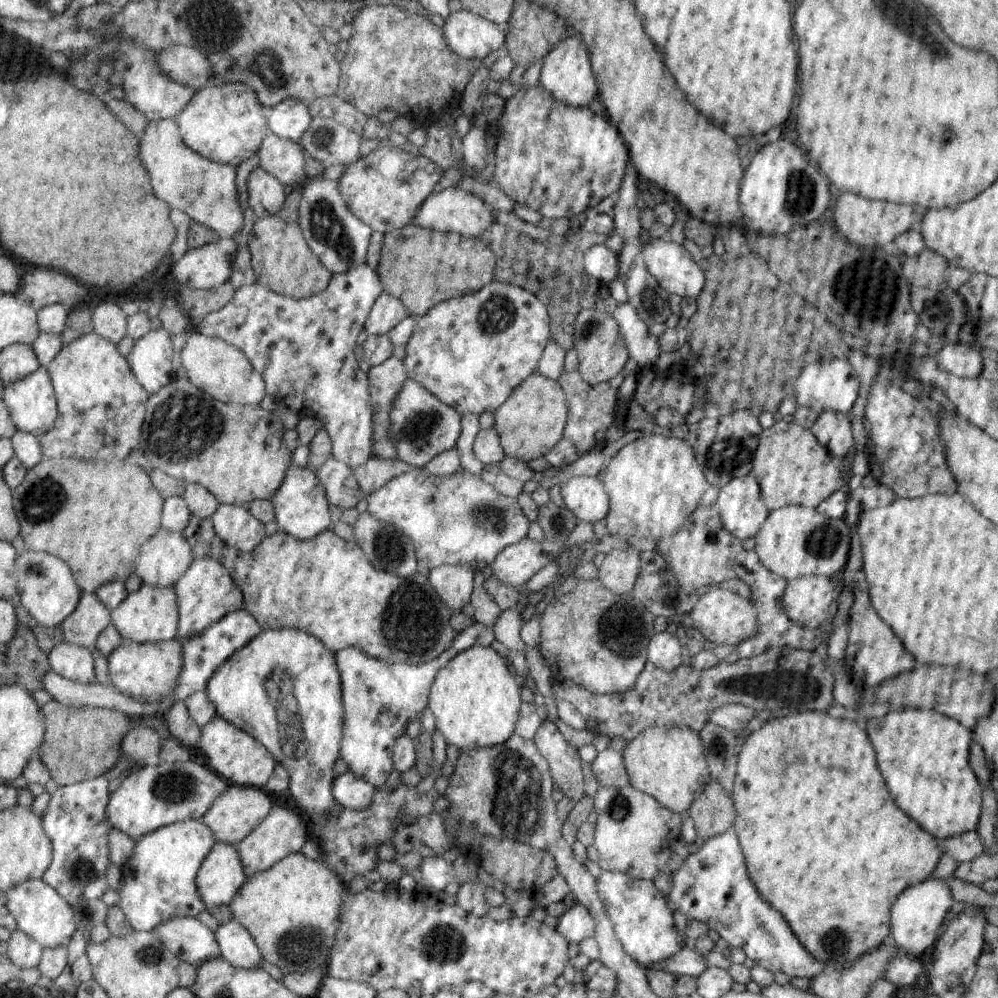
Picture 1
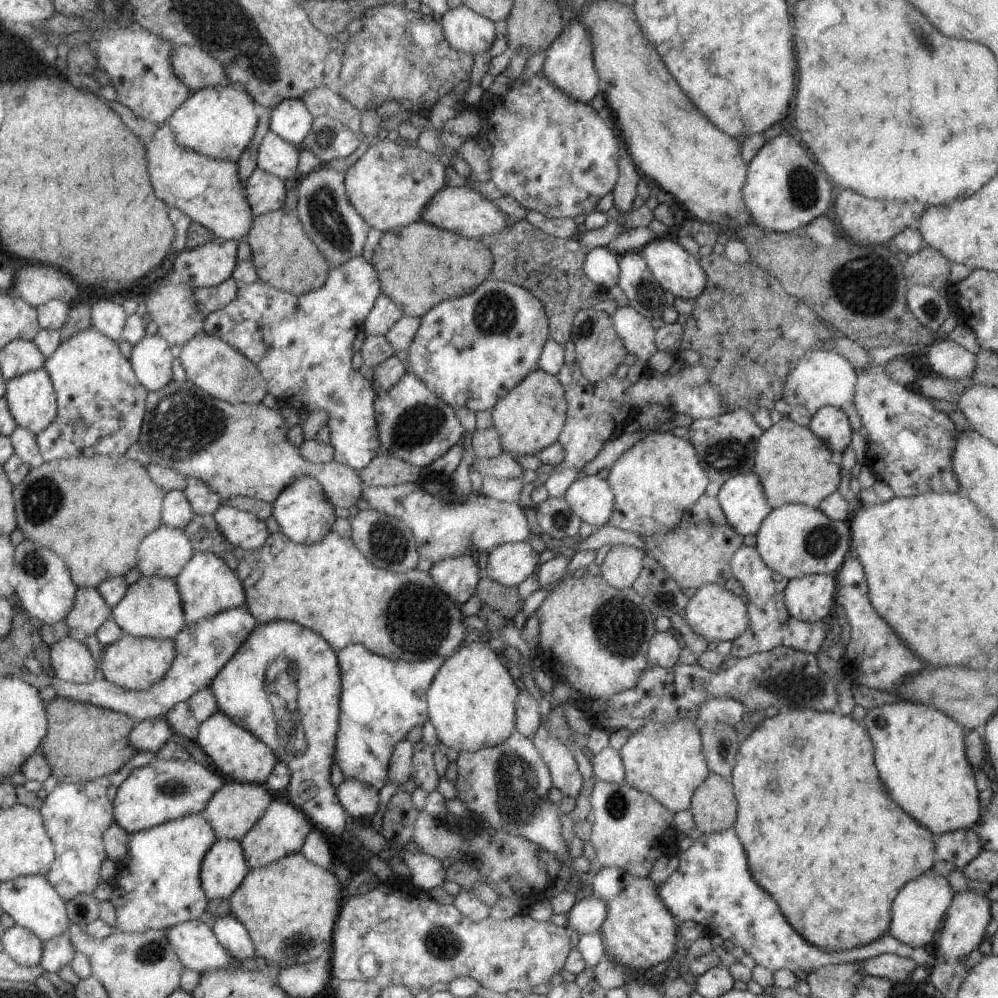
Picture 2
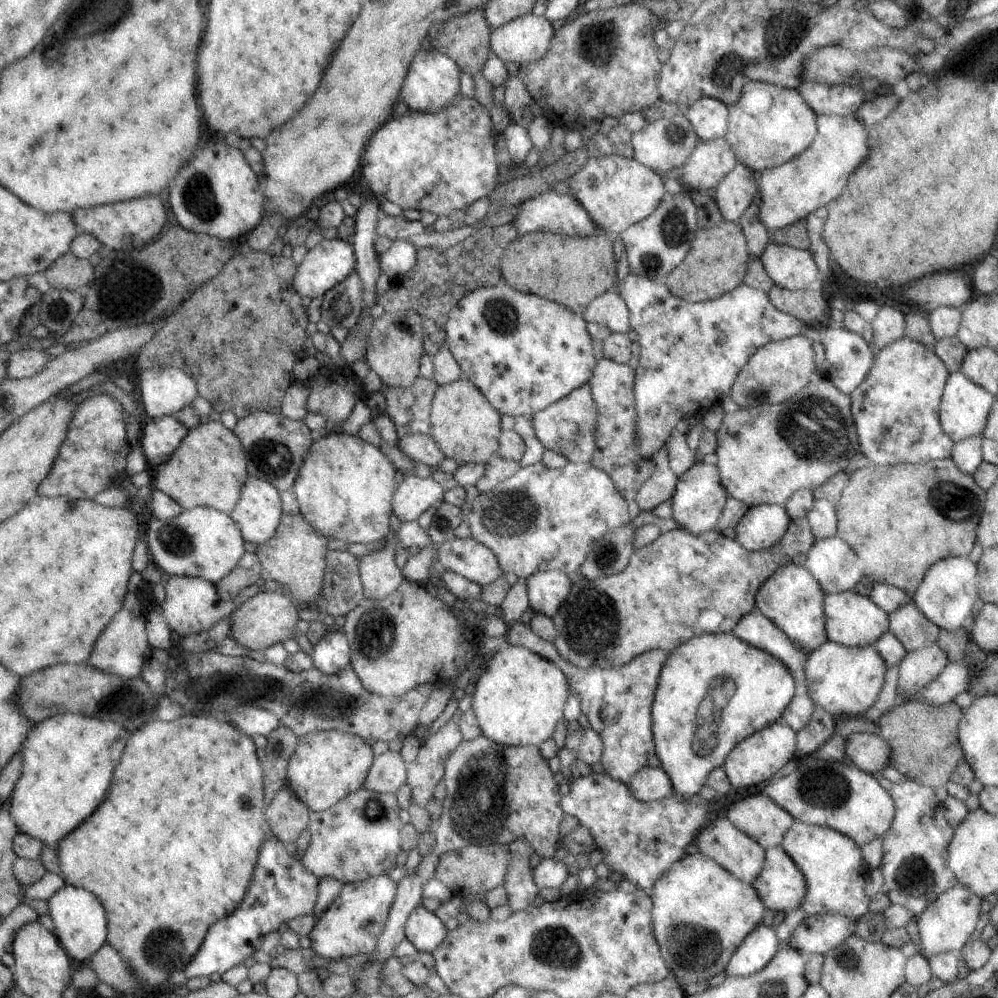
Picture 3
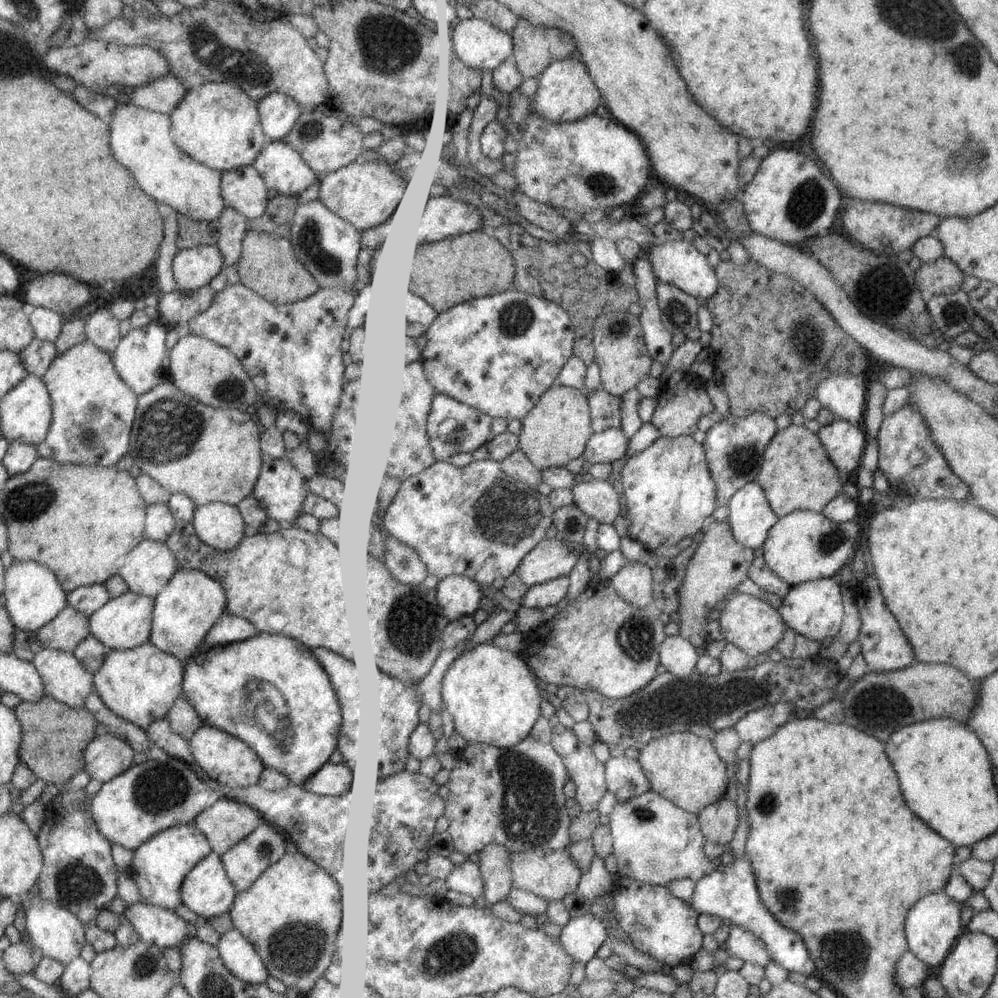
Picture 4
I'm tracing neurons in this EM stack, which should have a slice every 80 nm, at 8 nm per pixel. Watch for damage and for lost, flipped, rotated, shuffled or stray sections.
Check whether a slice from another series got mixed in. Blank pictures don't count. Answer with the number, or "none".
none

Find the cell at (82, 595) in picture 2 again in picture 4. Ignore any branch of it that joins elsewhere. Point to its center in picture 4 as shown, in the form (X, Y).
(70, 628)

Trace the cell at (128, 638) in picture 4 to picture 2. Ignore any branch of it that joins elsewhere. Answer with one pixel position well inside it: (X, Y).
(151, 610)

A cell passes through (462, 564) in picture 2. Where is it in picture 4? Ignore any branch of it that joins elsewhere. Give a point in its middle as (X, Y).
(457, 597)

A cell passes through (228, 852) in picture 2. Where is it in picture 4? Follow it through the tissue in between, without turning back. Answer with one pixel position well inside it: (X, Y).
(208, 891)

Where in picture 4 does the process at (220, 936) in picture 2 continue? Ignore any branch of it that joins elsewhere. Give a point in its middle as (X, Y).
(235, 952)

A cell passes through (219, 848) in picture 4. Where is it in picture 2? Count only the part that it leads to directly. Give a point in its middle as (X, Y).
(236, 807)

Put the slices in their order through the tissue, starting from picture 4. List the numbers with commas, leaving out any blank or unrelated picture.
4, 3, 1, 2

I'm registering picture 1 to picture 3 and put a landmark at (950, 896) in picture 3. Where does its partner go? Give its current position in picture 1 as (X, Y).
(47, 896)

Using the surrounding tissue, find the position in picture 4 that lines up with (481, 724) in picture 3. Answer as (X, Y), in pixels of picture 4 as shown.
(528, 725)

